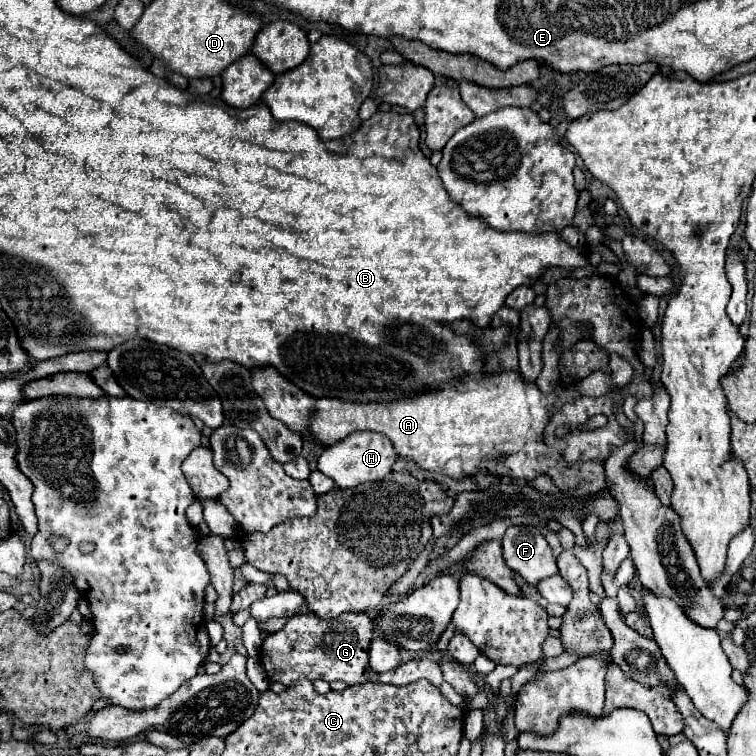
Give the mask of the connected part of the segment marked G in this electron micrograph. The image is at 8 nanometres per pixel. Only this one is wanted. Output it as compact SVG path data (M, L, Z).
M315 613L291 617L289 623L269 635L259 651L259 661L265 667L269 681L291 685L301 677L311 681L345 681L349 685L361 685L373 679L367 663L367 649L373 637L373 623L365 613L343 613L335 619L319 619Z

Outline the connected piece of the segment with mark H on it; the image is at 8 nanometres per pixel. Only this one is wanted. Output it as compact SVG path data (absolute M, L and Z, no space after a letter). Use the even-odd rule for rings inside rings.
M353 433L333 445L329 445L319 457L319 471L331 477L341 489L353 489L361 483L375 483L393 471L397 453L393 443L381 433Z

